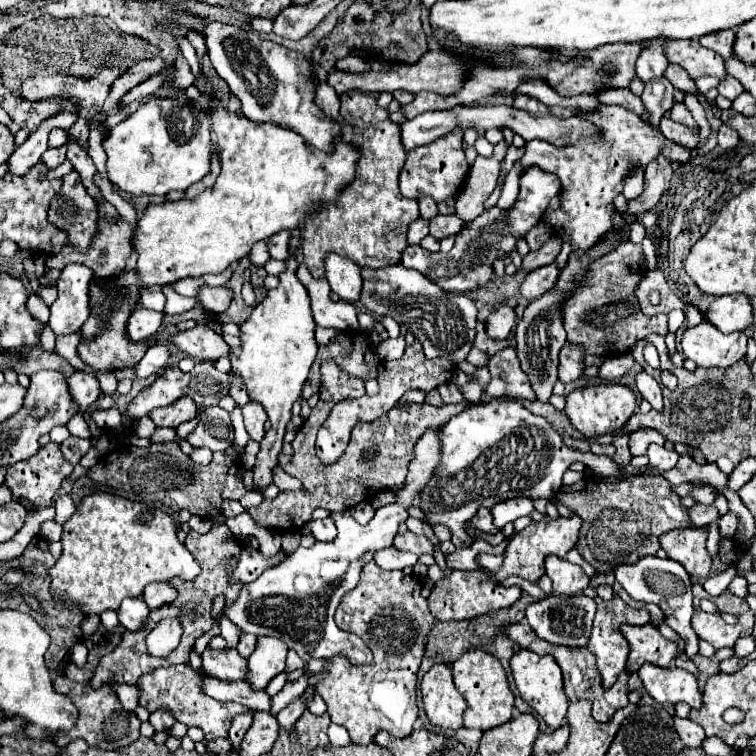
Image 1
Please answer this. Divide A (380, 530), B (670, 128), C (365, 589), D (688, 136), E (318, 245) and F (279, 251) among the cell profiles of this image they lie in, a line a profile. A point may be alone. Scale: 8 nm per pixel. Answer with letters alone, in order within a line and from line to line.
A
B D
C
E
F

